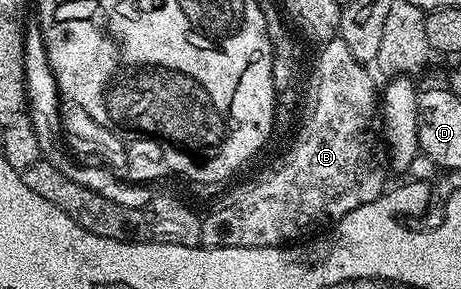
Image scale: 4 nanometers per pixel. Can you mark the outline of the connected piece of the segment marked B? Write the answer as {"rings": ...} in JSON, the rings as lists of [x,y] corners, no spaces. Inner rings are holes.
{"rings":[[[334,38],[331,40],[326,40],[324,43],[320,45],[321,53],[317,56],[317,65],[313,68],[313,85],[309,88],[309,105],[304,105],[303,108],[303,115],[300,117],[299,123],[296,125],[295,128],[295,137],[297,136],[297,141],[294,142],[293,145],[289,148],[289,153],[285,156],[285,161],[282,162],[281,165],[278,166],[277,169],[274,170],[270,176],[265,176],[262,178],[258,184],[253,184],[250,186],[249,189],[246,190],[245,193],[242,194],[238,200],[233,200],[230,204],[225,204],[222,208],[217,208],[214,210],[213,213],[210,214],[208,217],[207,215],[201,221],[201,244],[207,248],[279,248],[285,245],[288,245],[290,242],[297,242],[300,241],[302,238],[308,237],[310,234],[308,232],[313,232],[316,228],[321,228],[320,230],[328,229],[330,226],[337,223],[337,221],[342,220],[344,216],[347,214],[351,214],[351,210],[359,210],[359,206],[367,206],[367,202],[375,202],[381,195],[386,191],[387,183],[385,184],[385,168],[386,165],[383,163],[383,144],[382,141],[379,139],[379,84],[377,88],[377,84],[373,81],[373,76],[369,73],[370,69],[366,67],[364,64],[360,64],[358,60],[355,58],[355,54],[351,54],[350,47],[347,46],[347,42],[343,42],[339,38]]]}

